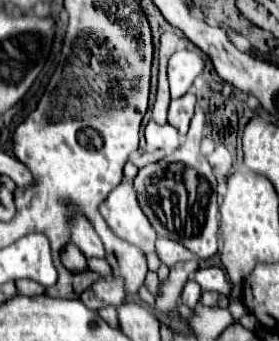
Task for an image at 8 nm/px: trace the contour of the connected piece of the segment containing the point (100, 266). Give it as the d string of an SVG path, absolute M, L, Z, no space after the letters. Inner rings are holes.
M89 258L89 270L97 272L101 278L111 276L111 266L107 264L107 260L99 260L99 258Z

